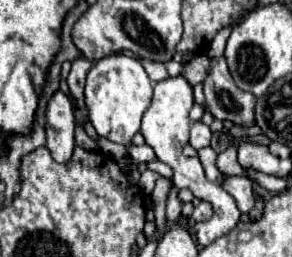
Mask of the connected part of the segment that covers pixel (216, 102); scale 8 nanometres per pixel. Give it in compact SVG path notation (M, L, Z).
M210 58L210 72L204 80L204 96L206 108L214 118L252 126L256 98L234 84L224 58Z

